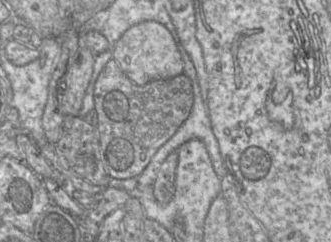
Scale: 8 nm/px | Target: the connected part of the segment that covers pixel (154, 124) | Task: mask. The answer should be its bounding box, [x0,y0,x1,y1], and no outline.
[94,60,194,179]

